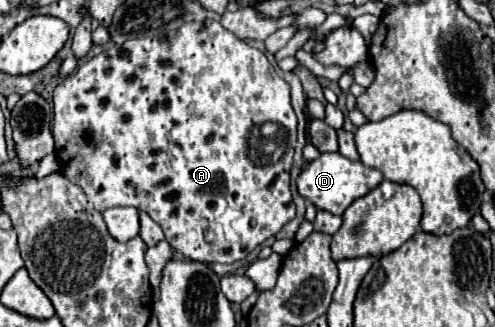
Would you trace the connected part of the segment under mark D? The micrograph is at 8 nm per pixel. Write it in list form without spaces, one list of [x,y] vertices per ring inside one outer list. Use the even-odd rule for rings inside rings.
[[[323,153],[319,159],[305,165],[297,179],[299,193],[309,199],[317,209],[325,209],[333,215],[343,215],[343,211],[359,197],[373,191],[383,181],[383,173],[377,169],[367,169],[361,161],[351,161],[341,153]]]

